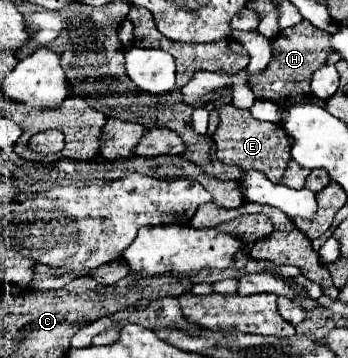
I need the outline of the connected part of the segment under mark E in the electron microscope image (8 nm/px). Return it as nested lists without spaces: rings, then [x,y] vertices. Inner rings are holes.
[[[224,104],[218,108],[220,124],[212,140],[216,144],[216,156],[224,164],[234,164],[242,170],[254,168],[260,170],[268,180],[280,182],[284,168],[290,160],[290,142],[284,130],[272,122],[260,122],[250,116],[250,110],[236,108],[234,104]]]

